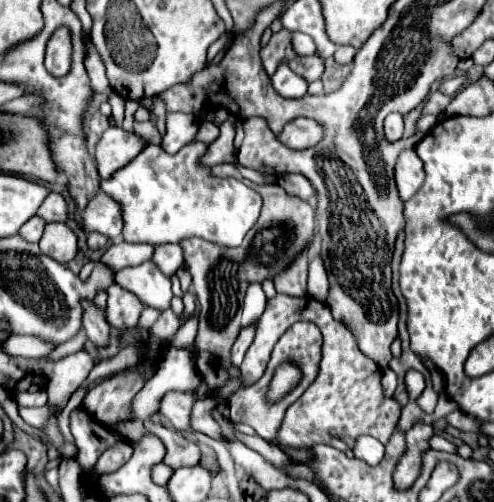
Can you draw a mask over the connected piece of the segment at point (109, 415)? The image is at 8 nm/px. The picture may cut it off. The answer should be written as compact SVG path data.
M126 371L114 379L108 379L96 385L84 399L84 407L88 413L106 425L114 425L120 421L130 421L130 401L144 385L144 379L138 373Z

